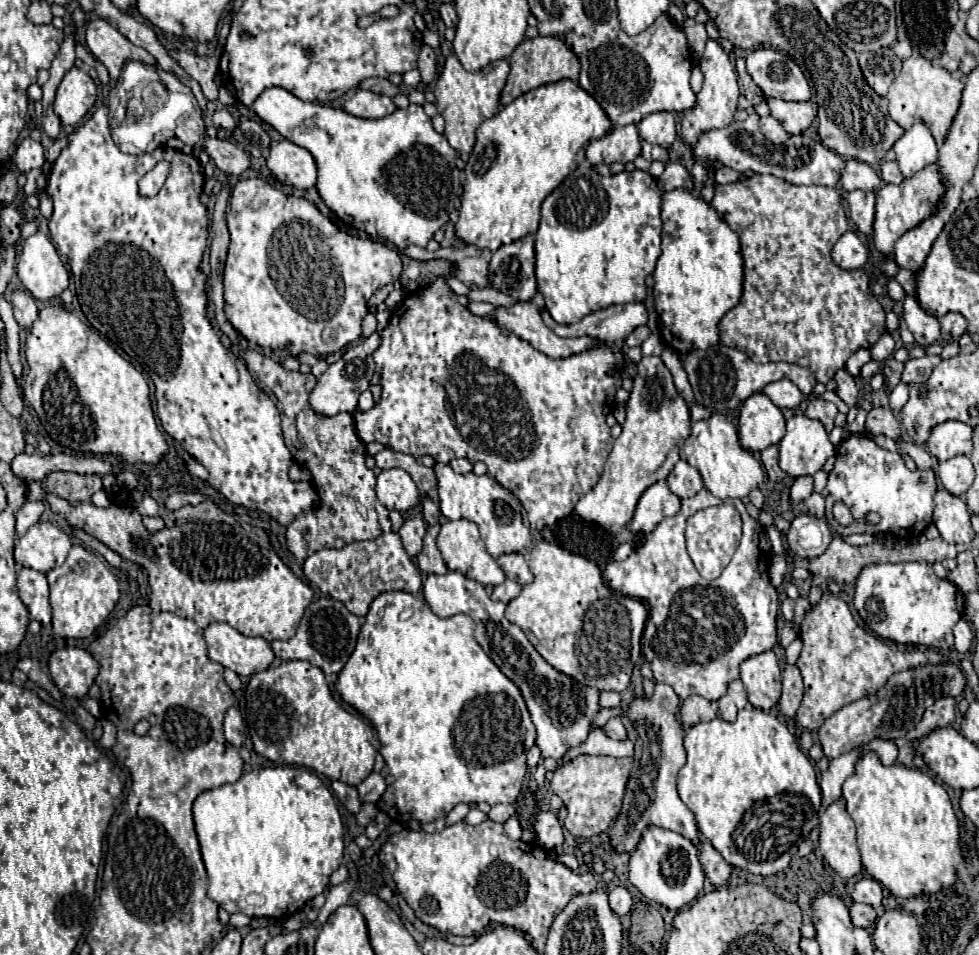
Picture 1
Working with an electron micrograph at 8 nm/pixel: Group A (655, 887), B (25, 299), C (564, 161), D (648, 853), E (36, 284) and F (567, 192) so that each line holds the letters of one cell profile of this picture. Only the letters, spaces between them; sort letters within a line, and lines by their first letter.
A D
B
C
E
F

